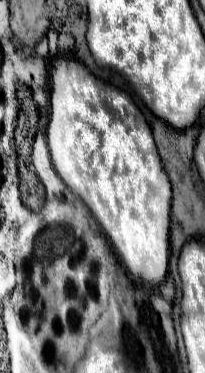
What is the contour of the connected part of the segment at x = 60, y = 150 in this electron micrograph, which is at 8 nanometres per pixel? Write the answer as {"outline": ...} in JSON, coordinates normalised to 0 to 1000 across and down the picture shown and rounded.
{"outline":[[[278,155],[249,188],[249,322],[229,338],[229,386],[259,445],[298,483],[454,568],[522,627],[561,681],[610,718],[727,761],[795,761],[824,702],[824,601],[834,601],[834,493],[785,445],[746,359],[698,311],[620,311],[541,273],[493,263],[473,209],[356,155]]]}

